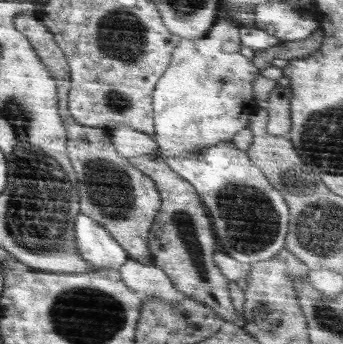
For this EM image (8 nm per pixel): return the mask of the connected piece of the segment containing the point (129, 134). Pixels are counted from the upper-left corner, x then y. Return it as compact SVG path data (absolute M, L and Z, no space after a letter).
M120 125L110 131L114 134L114 144L122 156L129 159L140 155L149 155L159 152L159 144L154 136L144 133L132 126Z

